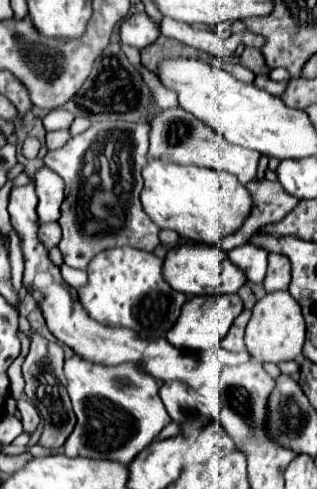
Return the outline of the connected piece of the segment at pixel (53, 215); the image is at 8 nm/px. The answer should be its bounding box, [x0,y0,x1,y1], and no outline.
[36,166,64,222]

